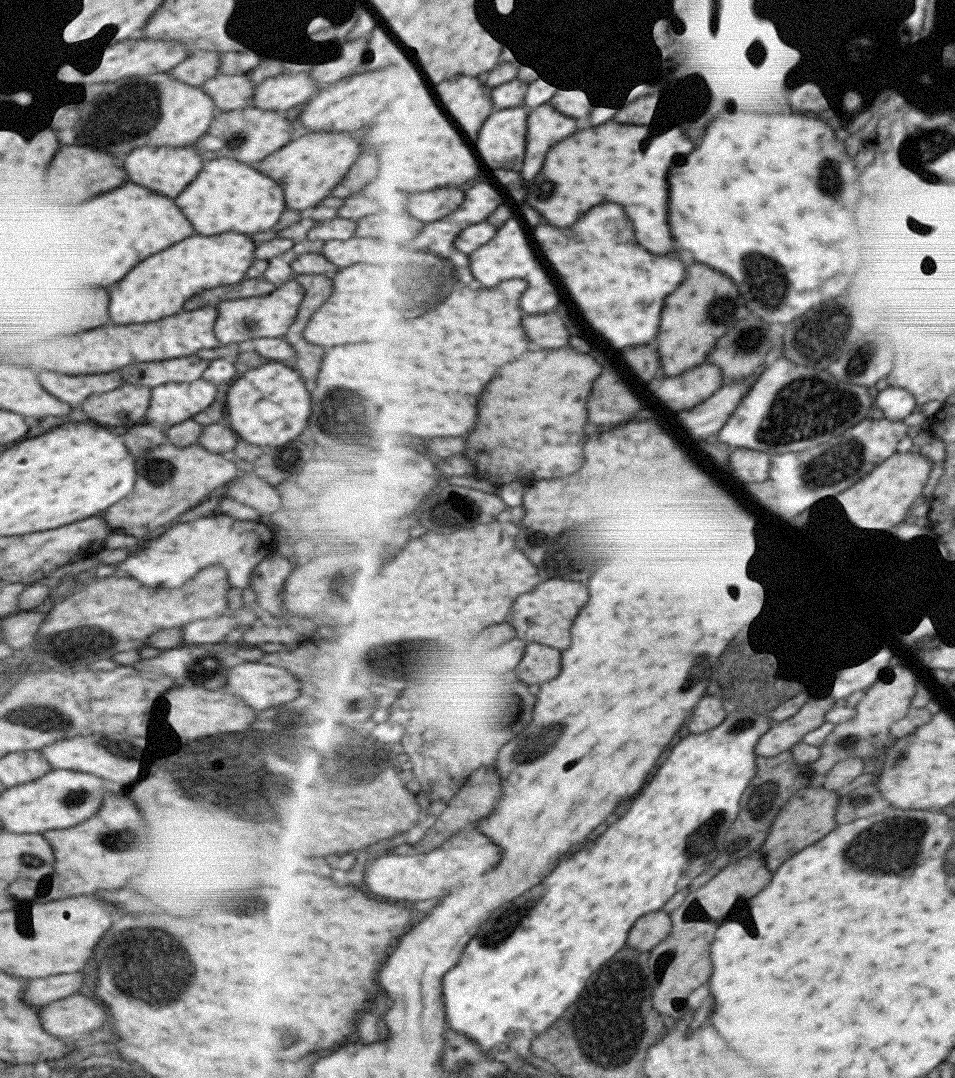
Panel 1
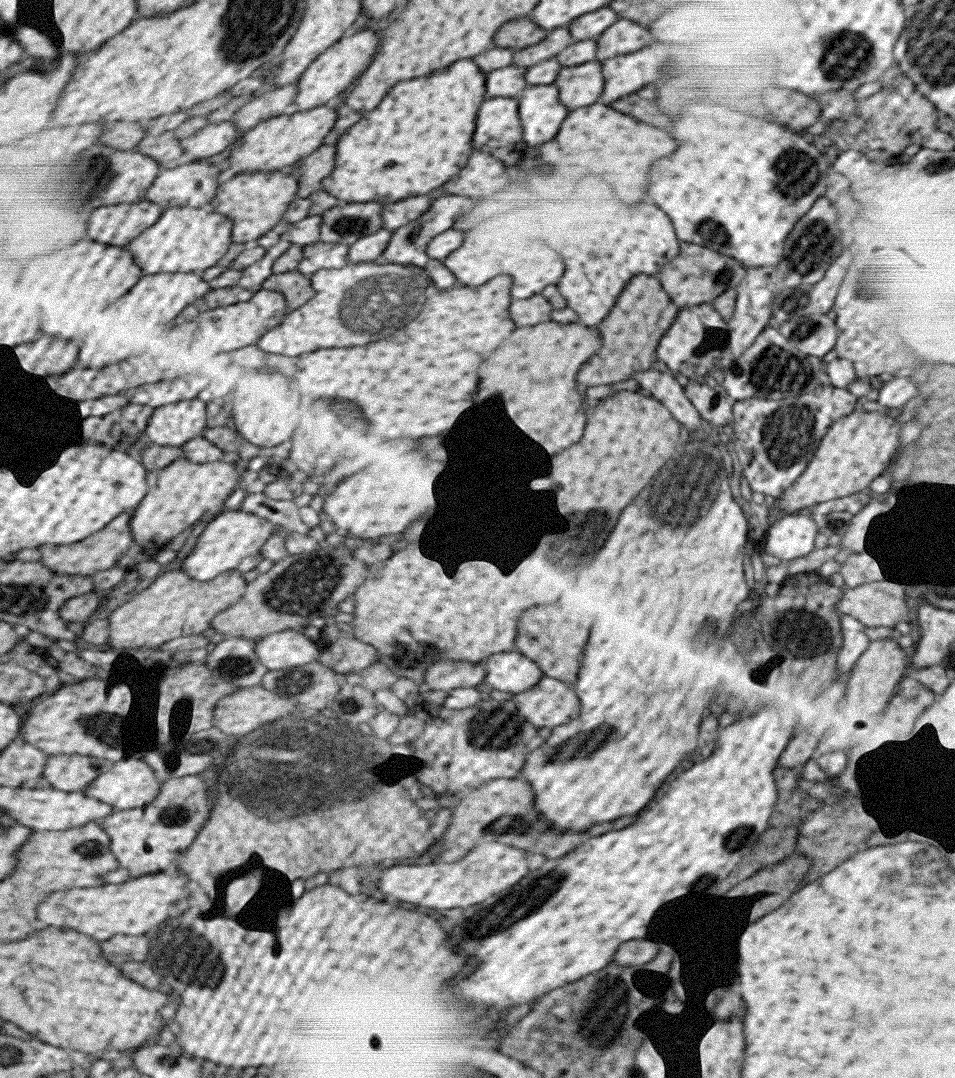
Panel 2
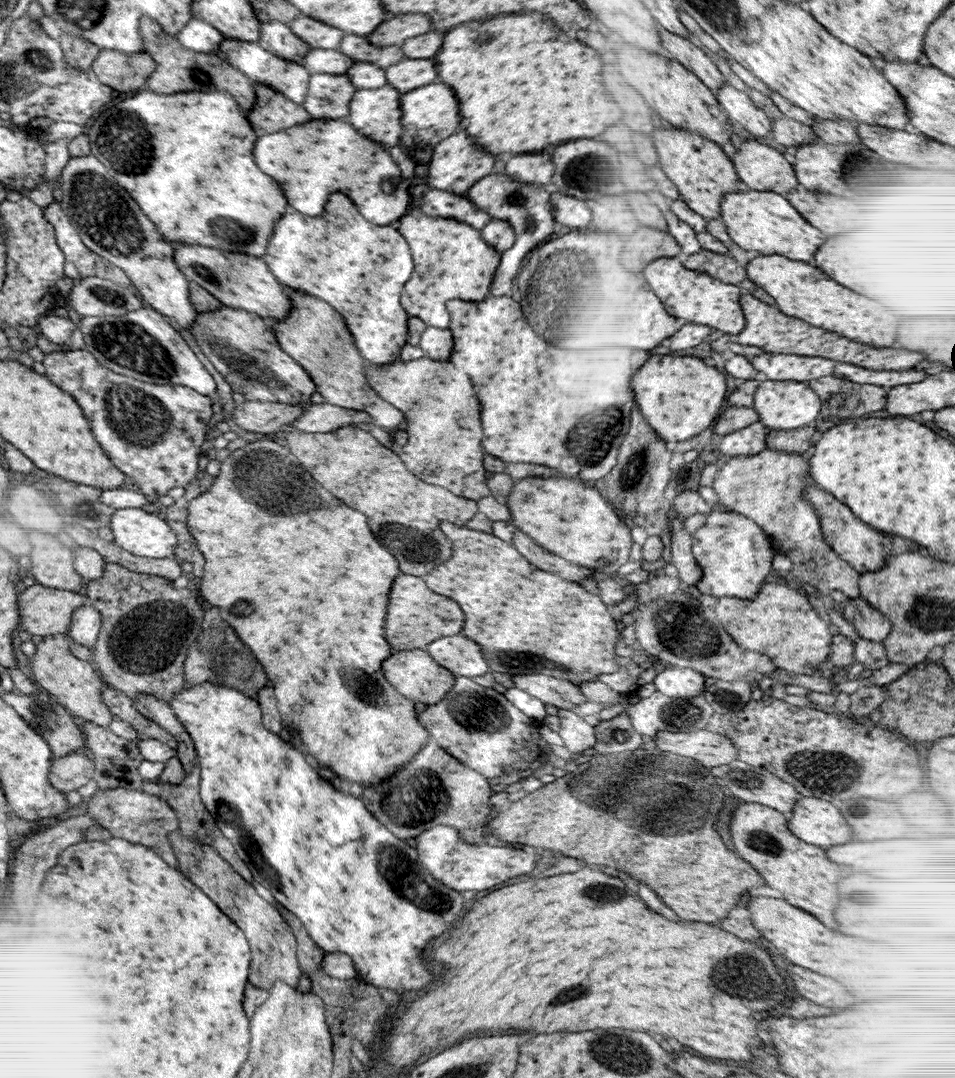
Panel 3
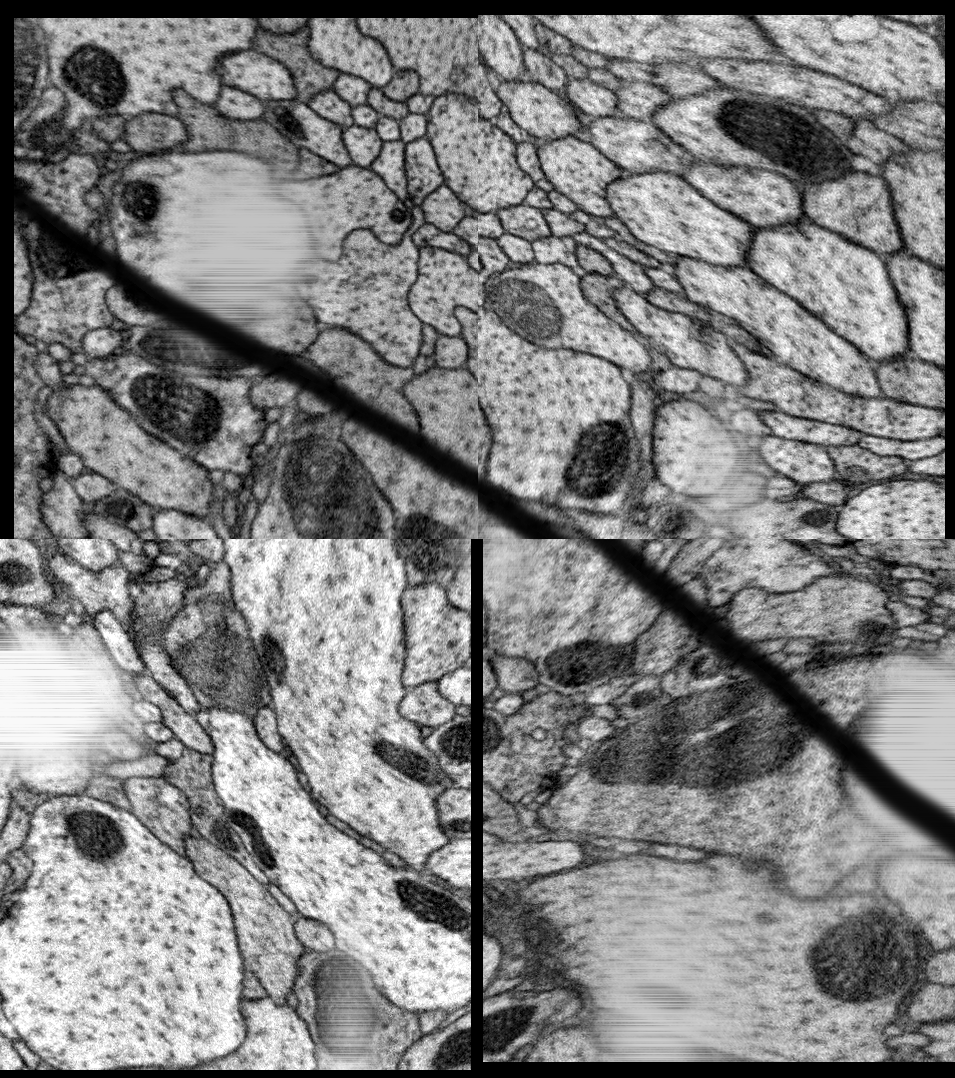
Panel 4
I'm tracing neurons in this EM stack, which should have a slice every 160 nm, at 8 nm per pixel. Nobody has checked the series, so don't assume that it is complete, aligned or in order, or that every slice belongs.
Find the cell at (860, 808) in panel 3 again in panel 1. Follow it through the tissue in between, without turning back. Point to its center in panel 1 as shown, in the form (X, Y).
(17, 769)

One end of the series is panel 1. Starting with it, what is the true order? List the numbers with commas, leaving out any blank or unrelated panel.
1, 4, 2, 3

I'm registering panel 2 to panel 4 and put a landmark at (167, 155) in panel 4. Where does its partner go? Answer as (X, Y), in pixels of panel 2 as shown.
(779, 132)

